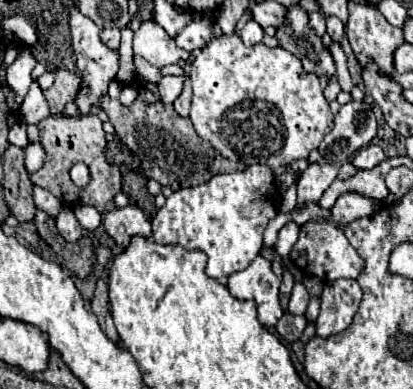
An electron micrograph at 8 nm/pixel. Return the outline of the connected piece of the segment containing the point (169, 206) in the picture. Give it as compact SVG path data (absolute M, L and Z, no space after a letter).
M255 164L243 172L217 174L207 184L177 190L167 198L165 206L157 210L155 218L151 220L153 240L157 244L179 244L187 250L205 252L209 258L205 274L219 280L221 284L227 284L229 274L247 268L257 258L259 250L263 248L263 230L267 222L277 214L277 204L279 204L279 192L275 190L275 180L271 176L269 166Z

